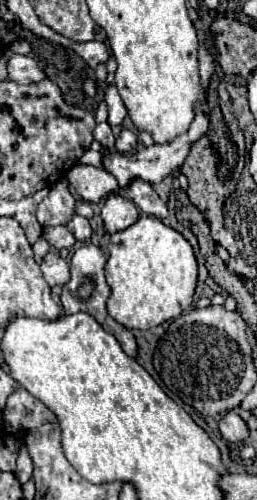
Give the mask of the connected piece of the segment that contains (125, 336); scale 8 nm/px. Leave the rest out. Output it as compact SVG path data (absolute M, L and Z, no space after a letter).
M86 241L82 247L78 247L78 249L74 251L74 255L72 255L72 259L70 259L70 273L72 273L72 277L70 277L70 281L62 287L62 295L60 295L62 307L64 307L66 315L78 313L78 311L90 313L108 333L112 333L112 335L118 339L118 343L122 345L122 349L124 349L126 355L136 357L136 339L134 339L134 335L132 335L126 327L122 327L120 323L116 323L116 321L108 315L108 311L106 311L106 299L110 297L110 287L108 287L108 283L106 283L106 279L104 279L106 261L108 261L108 259L106 259L106 255L102 253L102 249L100 249L98 245L94 245L94 243L90 243L90 241Z

